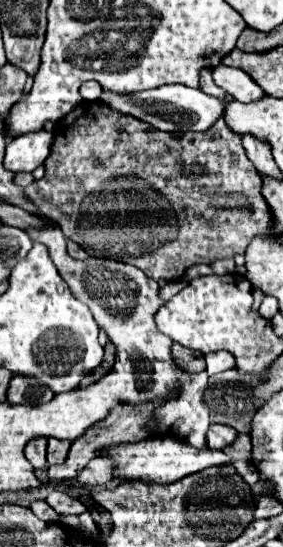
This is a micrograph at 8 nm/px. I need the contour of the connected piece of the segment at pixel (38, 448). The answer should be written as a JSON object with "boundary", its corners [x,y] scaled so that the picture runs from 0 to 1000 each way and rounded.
{"boundary":[[[134,799],[134,803],[106,806],[106,814],[92,814],[85,832],[113,846],[120,857],[155,857],[163,854],[163,814],[170,814],[170,806],[155,799]]]}

